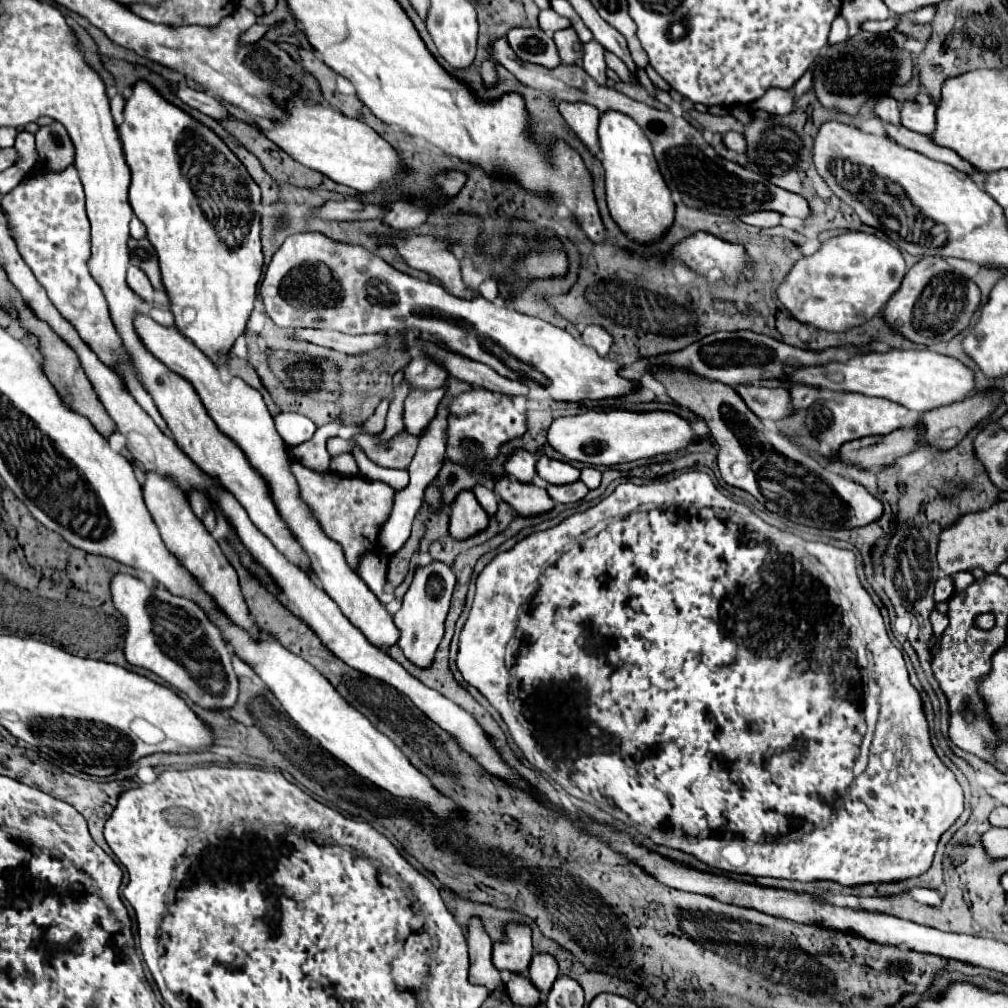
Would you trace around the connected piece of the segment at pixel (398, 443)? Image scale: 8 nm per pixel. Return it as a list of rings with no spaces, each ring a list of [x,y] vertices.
[[[403,431],[397,437],[393,437],[393,441],[389,441],[387,445],[377,445],[375,437],[377,435],[355,435],[355,439],[373,463],[391,469],[407,469],[421,439]]]

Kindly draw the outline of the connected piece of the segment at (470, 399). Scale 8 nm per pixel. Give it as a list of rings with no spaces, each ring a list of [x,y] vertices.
[[[473,387],[471,391],[465,391],[457,397],[453,397],[447,403],[449,415],[449,427],[447,427],[447,449],[445,449],[445,459],[457,465],[463,465],[465,469],[473,471],[477,457],[471,459],[471,453],[465,449],[467,443],[479,443],[481,447],[481,459],[485,465],[495,461],[501,455],[501,447],[509,443],[511,439],[523,437],[527,433],[527,417],[525,413],[519,413],[513,407],[513,401],[509,395],[493,393],[483,387]]]

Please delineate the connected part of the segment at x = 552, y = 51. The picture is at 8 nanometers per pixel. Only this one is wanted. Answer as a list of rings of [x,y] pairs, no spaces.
[[[527,27],[511,29],[507,33],[507,41],[511,49],[517,53],[517,57],[523,61],[543,65],[549,69],[561,63],[553,39],[547,37],[541,29],[527,29]]]

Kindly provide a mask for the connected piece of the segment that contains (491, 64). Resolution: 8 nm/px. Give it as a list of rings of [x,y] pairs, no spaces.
[[[491,59],[483,61],[481,67],[479,67],[479,75],[481,75],[485,87],[495,87],[497,81],[499,81],[499,77],[497,77],[497,69],[495,69],[495,61],[491,61]]]

